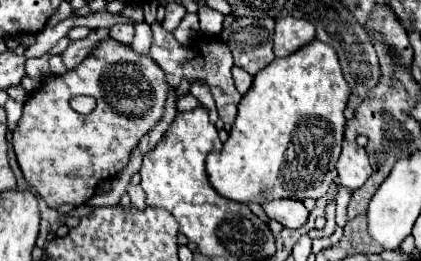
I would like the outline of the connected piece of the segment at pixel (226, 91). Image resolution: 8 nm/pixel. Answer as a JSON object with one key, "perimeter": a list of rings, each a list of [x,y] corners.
{"perimeter":[[[153,23],[153,43],[151,43],[151,59],[165,71],[167,83],[171,87],[179,87],[179,83],[183,79],[187,79],[189,83],[205,83],[217,103],[217,111],[219,111],[219,119],[227,125],[231,125],[235,121],[237,115],[237,105],[241,101],[241,93],[235,89],[233,79],[231,79],[231,67],[233,67],[233,57],[231,57],[231,49],[213,37],[203,37],[199,39],[197,45],[181,45],[173,33],[167,33],[161,23]]]}

